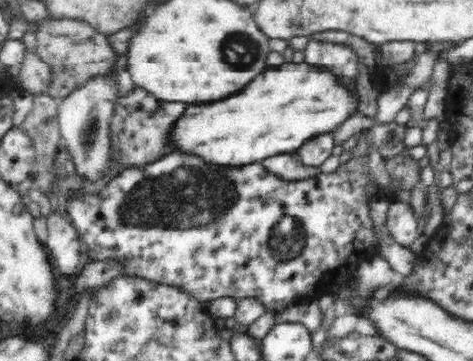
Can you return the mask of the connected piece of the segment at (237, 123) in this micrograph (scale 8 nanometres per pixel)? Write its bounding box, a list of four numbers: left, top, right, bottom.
[167,63,358,167]

